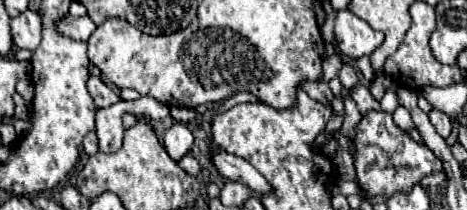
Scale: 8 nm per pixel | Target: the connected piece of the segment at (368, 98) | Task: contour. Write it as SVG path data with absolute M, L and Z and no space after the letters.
M356 86L354 90L352 90L352 98L354 98L354 102L358 104L358 110L362 112L362 114L366 114L368 110L374 110L374 108L378 108L378 106L374 106L374 98L372 98L372 94L370 94L370 90L366 88L366 86Z

